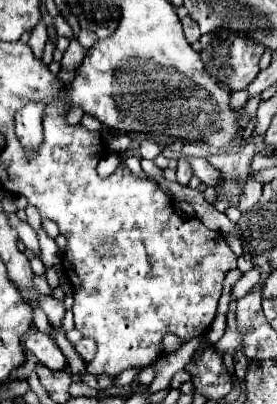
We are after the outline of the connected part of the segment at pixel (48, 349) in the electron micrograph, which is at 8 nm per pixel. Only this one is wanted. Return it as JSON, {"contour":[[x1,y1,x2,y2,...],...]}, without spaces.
{"contour":[[34,331,26,341,24,341,24,347,34,353,38,357,38,361,54,371,58,369,64,369,68,365,68,359,66,355,62,355,60,347,56,345,56,341,46,335,46,333,40,333,40,331]]}

